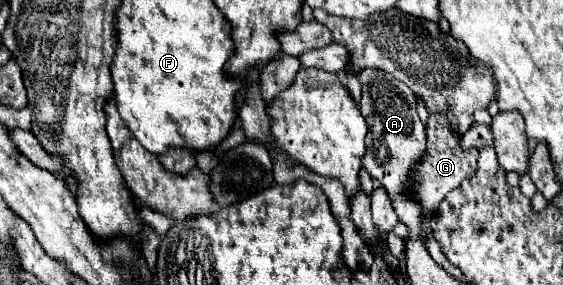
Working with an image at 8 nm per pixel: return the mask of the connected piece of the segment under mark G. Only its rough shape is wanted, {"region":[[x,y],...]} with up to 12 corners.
{"region":[[430,115],[426,155],[412,173],[424,215],[478,169],[444,115]]}

